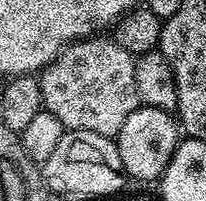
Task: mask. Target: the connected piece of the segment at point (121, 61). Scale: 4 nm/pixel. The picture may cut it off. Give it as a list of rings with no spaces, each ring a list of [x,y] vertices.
[[[110,36],[80,38],[77,42],[63,48],[41,71],[42,105],[67,131],[83,130],[96,132],[105,138],[117,139],[124,120],[140,105],[136,92],[136,72],[134,71],[135,55],[130,54]]]

